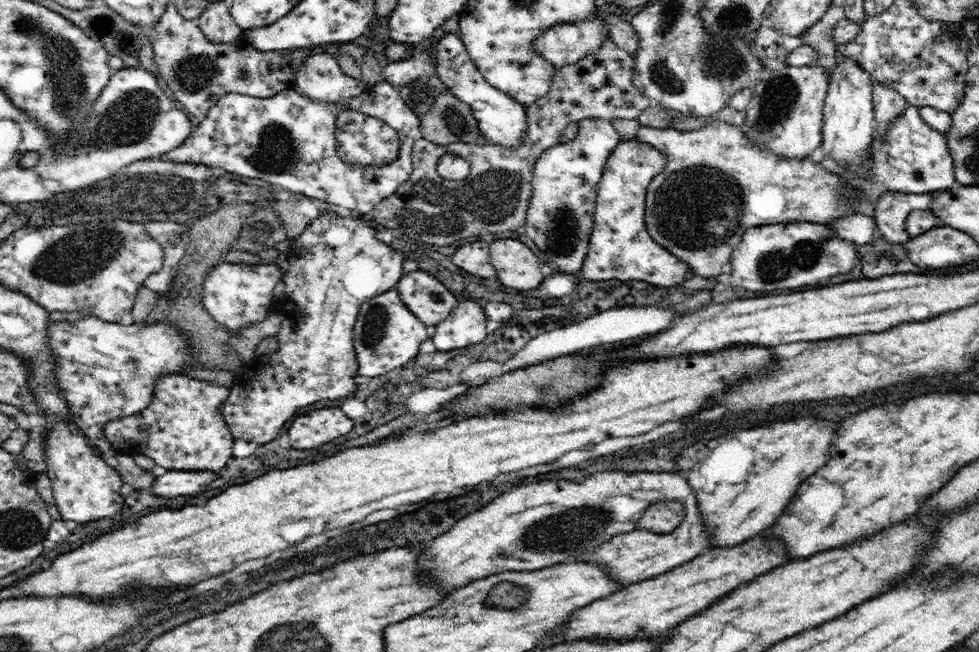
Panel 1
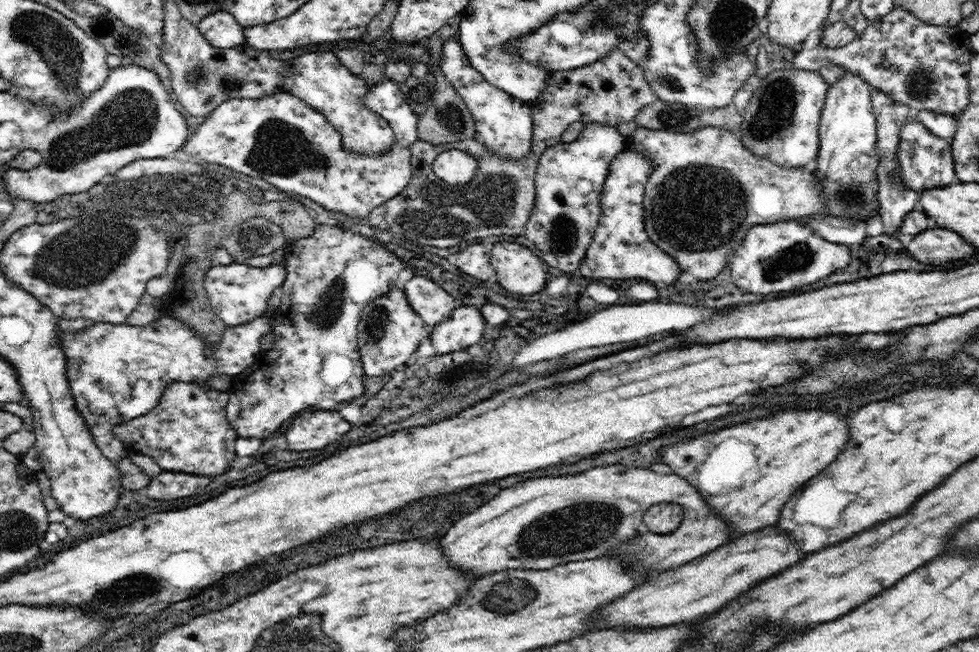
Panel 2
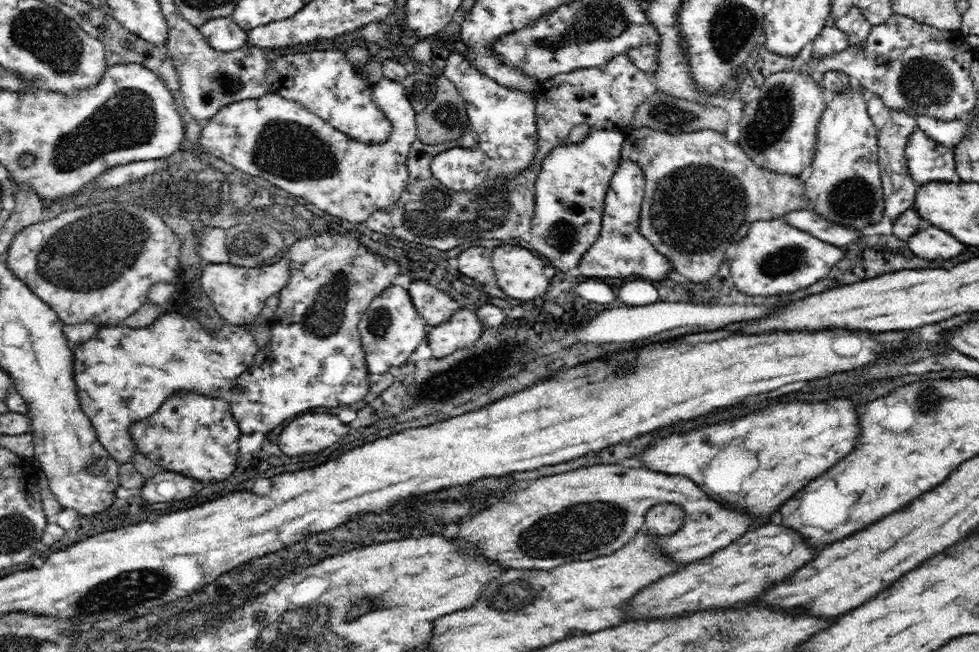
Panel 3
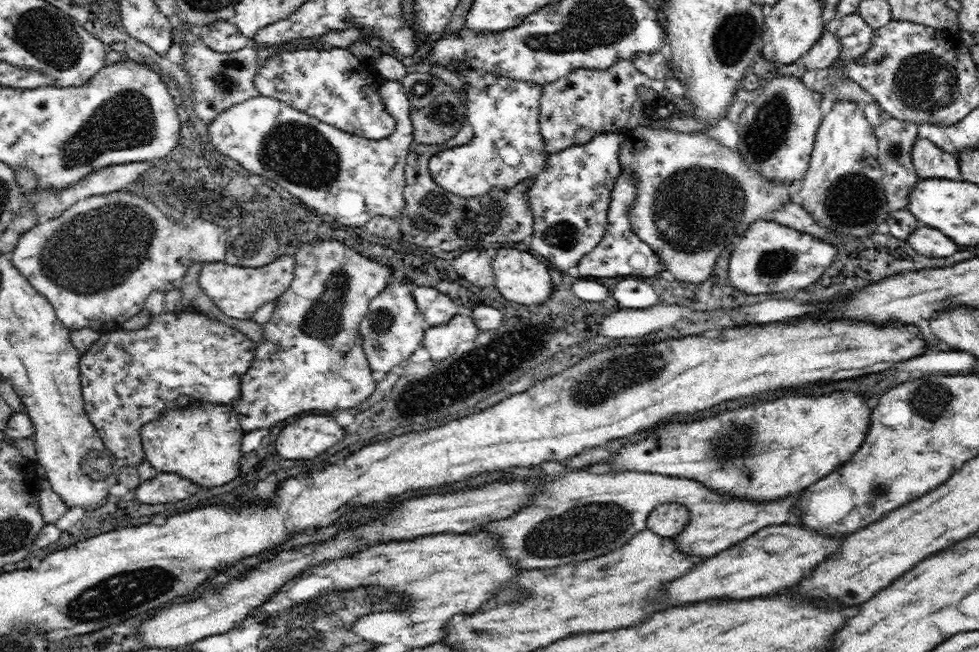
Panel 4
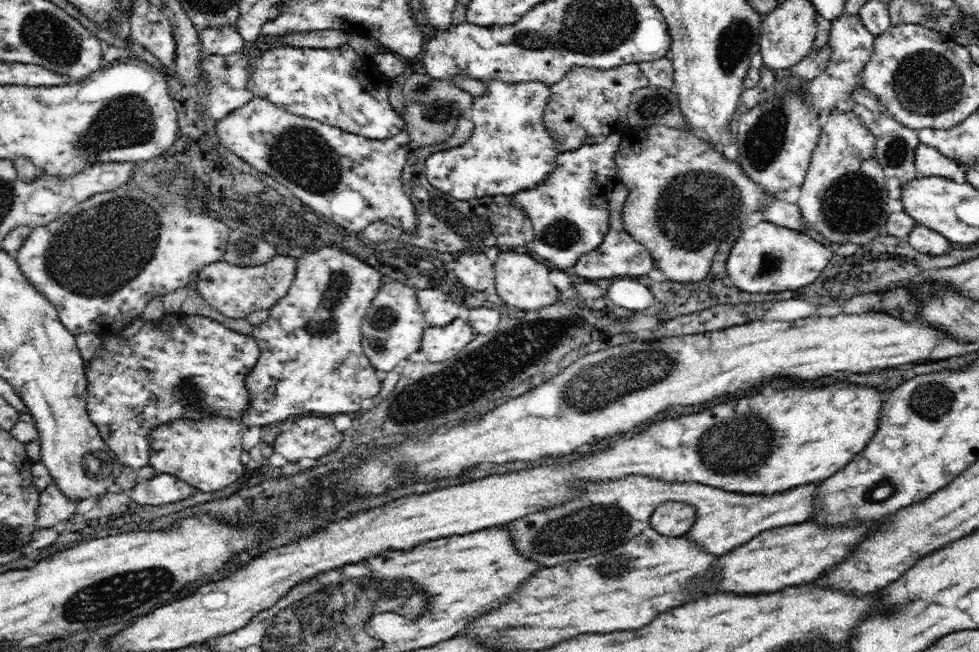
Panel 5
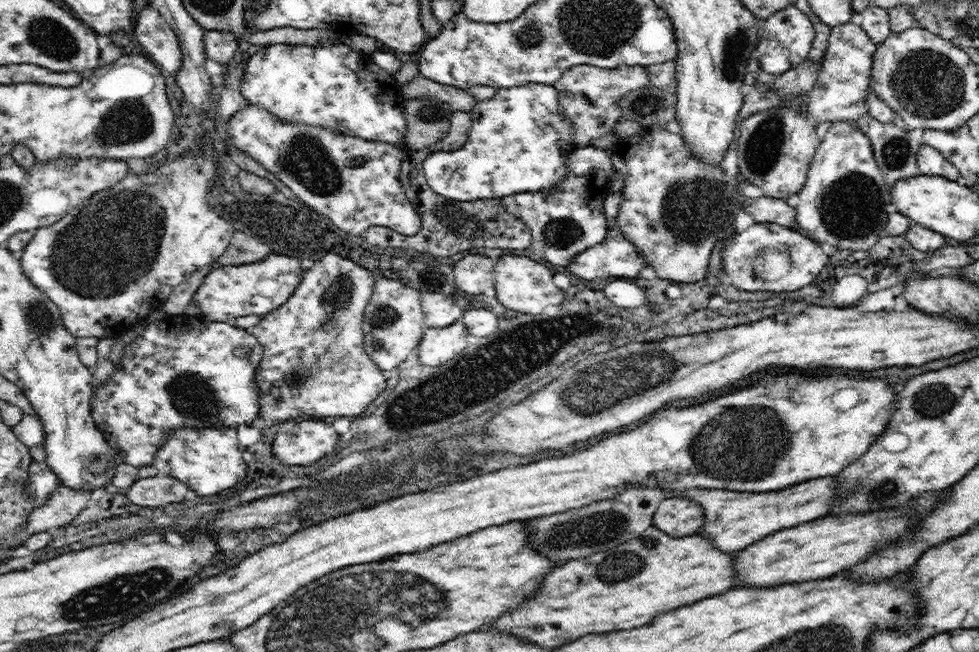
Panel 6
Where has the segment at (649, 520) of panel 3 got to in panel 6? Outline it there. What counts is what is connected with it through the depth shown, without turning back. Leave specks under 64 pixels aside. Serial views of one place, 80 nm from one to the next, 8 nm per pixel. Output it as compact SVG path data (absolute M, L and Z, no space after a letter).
M686 497L658 501L653 525L671 537L680 538L696 534L704 524L704 510L698 502Z

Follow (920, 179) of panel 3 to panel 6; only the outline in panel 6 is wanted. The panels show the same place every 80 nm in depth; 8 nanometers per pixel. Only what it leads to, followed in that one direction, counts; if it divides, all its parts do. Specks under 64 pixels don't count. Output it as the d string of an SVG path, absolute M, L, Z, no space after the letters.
M923 143L916 154L917 167L920 174L946 177L954 182L961 182L960 173L956 167L940 151Z

